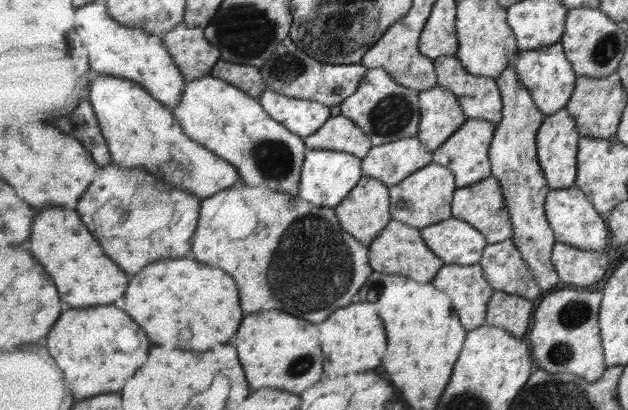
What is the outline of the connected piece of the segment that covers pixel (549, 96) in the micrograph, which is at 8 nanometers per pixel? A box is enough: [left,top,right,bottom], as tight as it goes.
[514,41,575,116]

